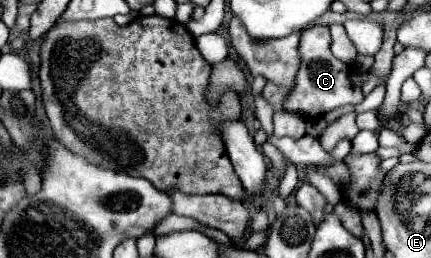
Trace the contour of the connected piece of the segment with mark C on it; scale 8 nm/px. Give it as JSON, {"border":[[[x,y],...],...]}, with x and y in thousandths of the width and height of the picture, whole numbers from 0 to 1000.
{"border":[[[731,101],[698,132],[698,248],[684,295],[684,333],[671,357],[657,426],[689,434],[698,450],[712,450],[717,465],[735,465],[749,442],[791,419],[791,411],[824,411],[847,372],[838,357],[838,333],[814,318],[819,256],[791,240],[768,209],[768,132],[759,101]]]}

